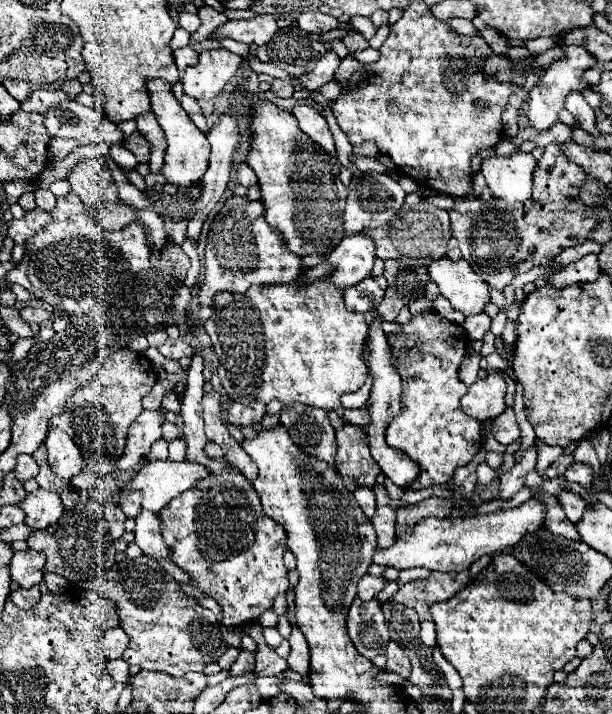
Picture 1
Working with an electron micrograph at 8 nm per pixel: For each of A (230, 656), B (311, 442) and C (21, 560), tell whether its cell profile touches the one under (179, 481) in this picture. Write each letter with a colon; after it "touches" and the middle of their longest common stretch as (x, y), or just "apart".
A: apart
B: apart
C: apart

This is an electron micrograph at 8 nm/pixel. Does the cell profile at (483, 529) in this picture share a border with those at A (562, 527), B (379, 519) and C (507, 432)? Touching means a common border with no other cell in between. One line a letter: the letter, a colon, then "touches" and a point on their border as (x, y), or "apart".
A: touches (545, 514)
B: touches (387, 547)
C: apart

